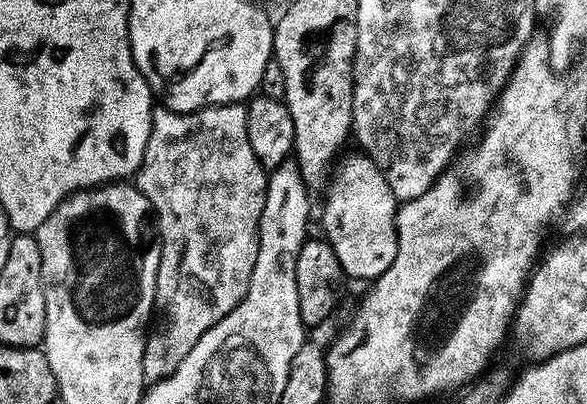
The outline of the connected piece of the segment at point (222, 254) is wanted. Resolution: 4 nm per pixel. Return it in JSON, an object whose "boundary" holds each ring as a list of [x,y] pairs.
{"boundary":[[[244,103],[216,104],[197,112],[173,112],[164,106],[153,109],[147,150],[143,150],[141,169],[135,177],[135,186],[151,202],[161,238],[153,315],[143,350],[146,381],[156,382],[171,375],[179,362],[191,354],[191,346],[215,322],[231,314],[247,294],[251,270],[255,270],[255,258],[259,254],[259,224],[267,172],[255,158],[255,150],[251,150],[245,109]]]}

